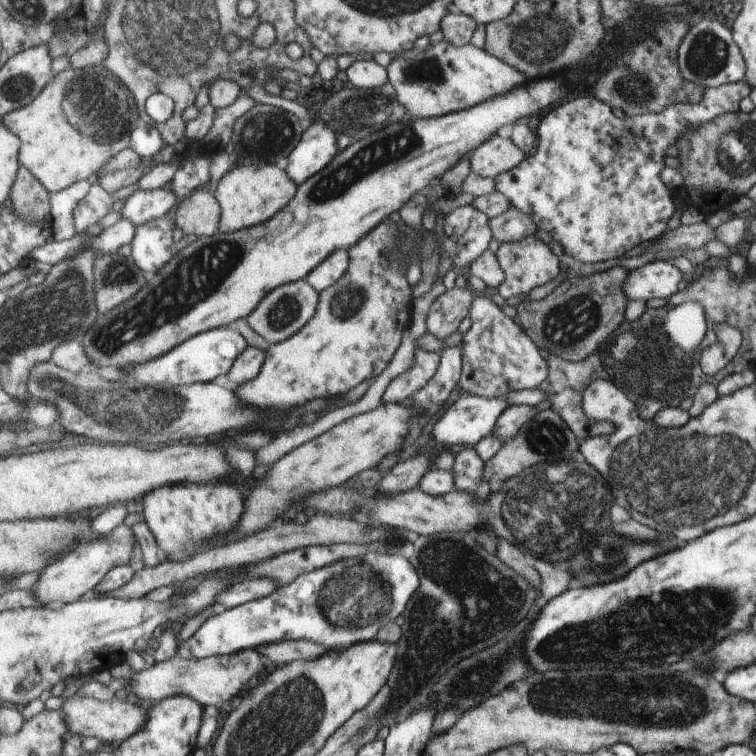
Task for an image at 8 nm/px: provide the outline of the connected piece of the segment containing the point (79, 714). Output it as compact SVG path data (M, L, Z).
M77 695L76 697L65 700L62 708L66 714L66 722L70 726L71 735L78 734L85 738L94 737L99 738L102 743L117 742L122 744L128 738L132 738L142 732L148 724L149 714L140 702L133 697L125 700L96 700L96 698L84 698L84 696Z

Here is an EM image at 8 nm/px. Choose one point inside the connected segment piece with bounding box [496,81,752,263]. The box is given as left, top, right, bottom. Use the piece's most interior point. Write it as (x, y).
(594, 184)

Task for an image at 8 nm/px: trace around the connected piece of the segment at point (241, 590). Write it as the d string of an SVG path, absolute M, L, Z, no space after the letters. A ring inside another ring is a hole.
M248 578L232 584L230 588L224 588L220 592L220 598L216 600L217 608L221 610L241 606L246 602L270 596L277 588L276 582L270 578Z

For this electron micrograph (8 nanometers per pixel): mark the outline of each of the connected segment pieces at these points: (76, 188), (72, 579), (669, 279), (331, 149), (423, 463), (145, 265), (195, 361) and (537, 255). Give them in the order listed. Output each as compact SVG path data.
M91 180L76 182L71 189L54 193L52 198L52 221L56 241L66 241L75 238L78 234L76 225L76 206L86 198L86 192L92 190Z
M122 524L112 534L104 534L100 540L82 544L80 548L71 551L65 557L49 565L42 571L34 592L40 602L45 606L64 606L79 602L89 594L92 594L98 586L108 577L109 573L116 568L130 565L134 557L134 546L138 536L130 526Z
M654 260L630 271L622 290L629 300L642 300L648 302L651 298L663 298L676 295L680 288L682 274L676 266L665 260Z
M313 120L306 125L304 134L283 167L292 182L299 184L315 177L320 170L327 168L338 154L336 134L322 120Z
M416 454L415 458L401 460L386 473L378 492L380 494L398 494L418 487L420 480L428 470L433 468L430 456Z
M172 212L156 219L144 219L136 228L138 234L132 242L133 258L145 272L153 276L172 258L172 230L174 230Z
M216 328L202 332L197 336L192 336L185 341L184 344L172 348L168 354L158 356L154 362L144 362L144 364L136 364L128 366L118 374L112 374L111 377L116 380L138 380L144 384L172 384L172 386L192 385L195 383L210 383L217 376L227 374L232 368L234 360L246 350L249 345L242 338L242 334L238 330L230 330L230 328Z
M534 235L519 242L502 243L496 257L500 268L504 272L504 282L497 287L498 297L507 299L518 296L530 296L532 290L554 280L560 274L559 260L550 250L548 244L538 240Z

